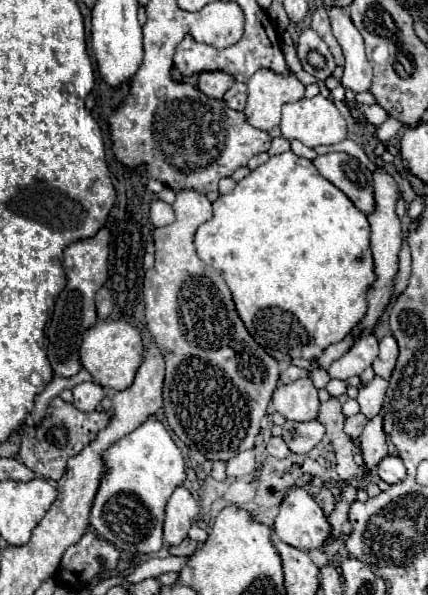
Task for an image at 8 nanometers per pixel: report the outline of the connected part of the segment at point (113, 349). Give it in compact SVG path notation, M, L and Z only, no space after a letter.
M98 321L84 333L80 345L80 363L94 377L94 383L102 385L104 389L122 391L132 385L136 369L142 361L142 351L144 347L140 333L134 327L122 321Z

